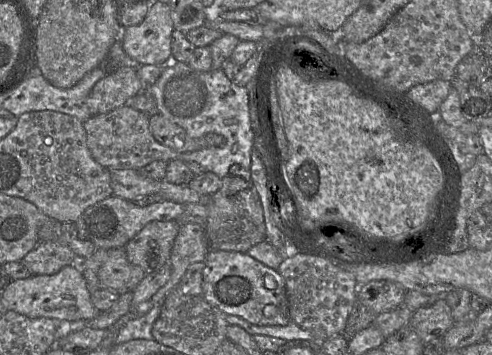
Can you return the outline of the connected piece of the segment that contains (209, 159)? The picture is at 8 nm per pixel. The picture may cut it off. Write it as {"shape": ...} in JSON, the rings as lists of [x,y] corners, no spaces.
{"shape":[[[171,61],[163,67],[158,80],[144,91],[148,91],[154,98],[157,112],[182,127],[189,137],[198,139],[215,133],[226,140],[222,148],[210,147],[181,153],[177,160],[198,163],[220,179],[229,175],[229,169],[233,164],[250,170],[255,133],[251,125],[248,92],[245,86],[231,82],[222,69],[201,72],[192,69],[187,63]]]}

